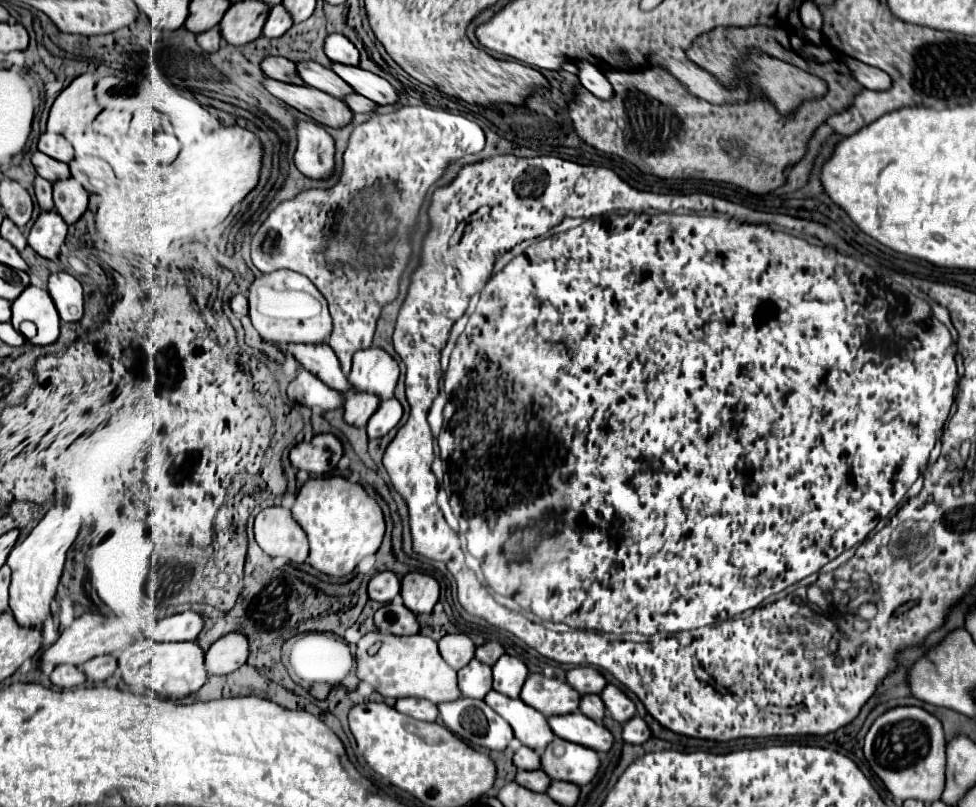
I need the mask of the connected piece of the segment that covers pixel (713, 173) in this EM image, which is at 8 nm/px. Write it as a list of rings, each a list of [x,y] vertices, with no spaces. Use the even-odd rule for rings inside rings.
[[[835,57],[833,61],[827,63],[817,63],[817,61],[807,61],[807,63],[811,65],[815,63],[815,69],[811,71],[809,67],[805,71],[817,73],[821,79],[825,79],[829,91],[825,99],[801,107],[797,111],[797,117],[789,117],[789,119],[781,117],[777,109],[773,109],[773,105],[761,103],[761,99],[753,99],[747,105],[723,105],[723,107],[709,105],[707,101],[701,101],[691,93],[685,93],[685,89],[677,85],[677,81],[673,81],[673,77],[669,77],[669,73],[665,73],[663,69],[605,73],[615,89],[615,95],[609,101],[597,99],[587,89],[577,87],[577,97],[569,103],[569,117],[573,119],[577,135],[585,143],[589,143],[591,147],[603,153],[619,155],[621,159],[633,163],[643,173],[651,173],[661,179],[725,181],[743,187],[751,193],[771,193],[787,183],[787,177],[783,175],[785,169],[789,165],[799,163],[805,157],[809,139],[813,137],[817,127],[821,127],[827,121],[827,117],[849,109],[853,105],[853,99],[865,89],[863,85],[859,85],[859,81],[855,81],[855,77],[851,75],[849,67],[841,57]]]

